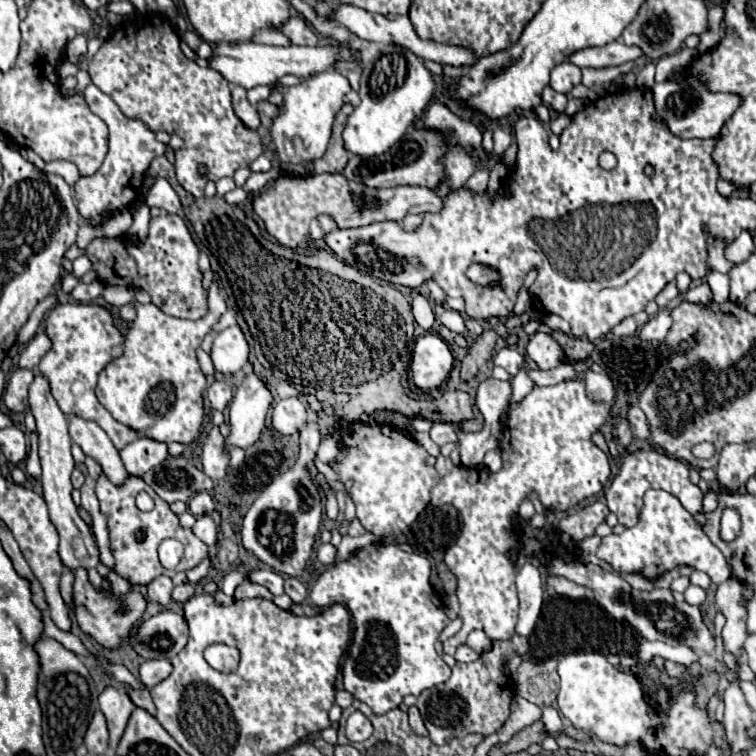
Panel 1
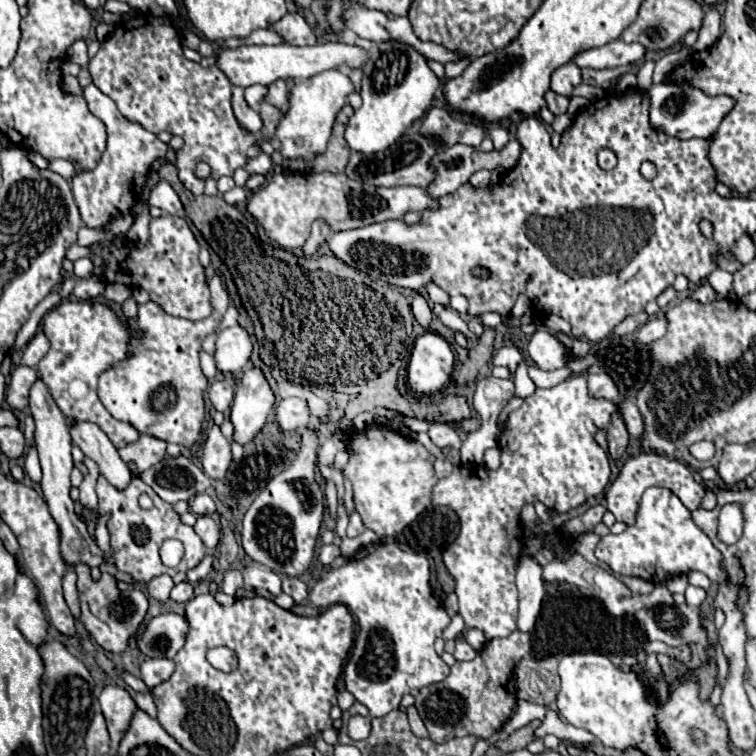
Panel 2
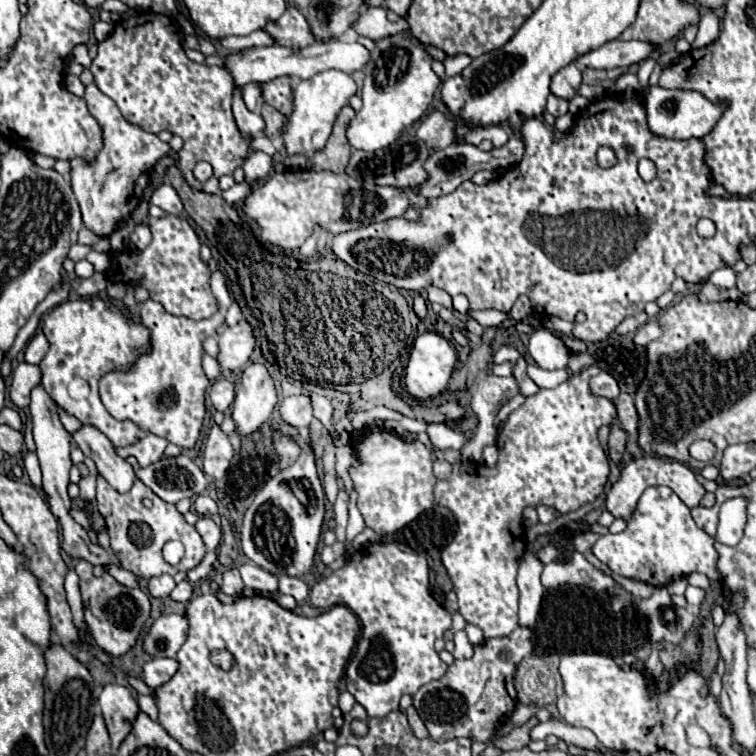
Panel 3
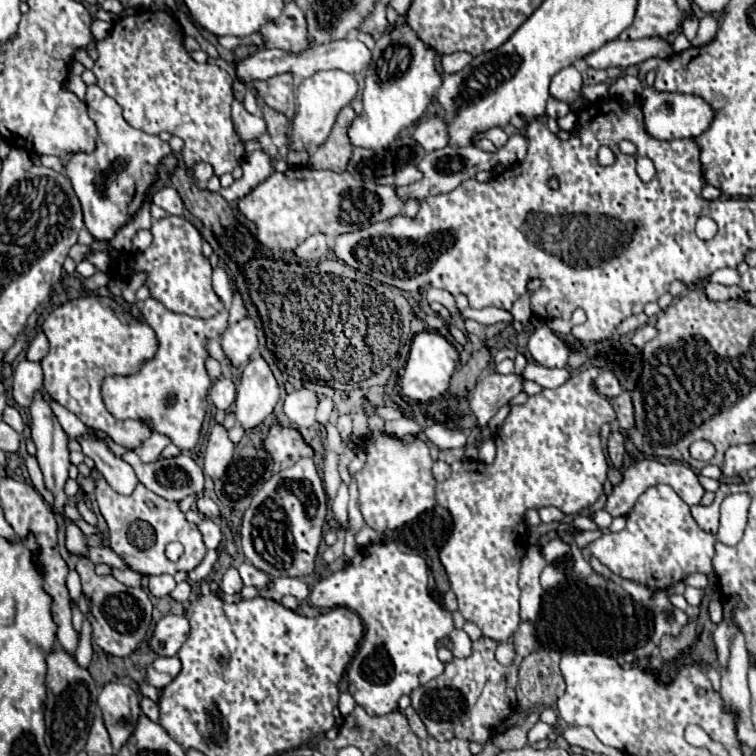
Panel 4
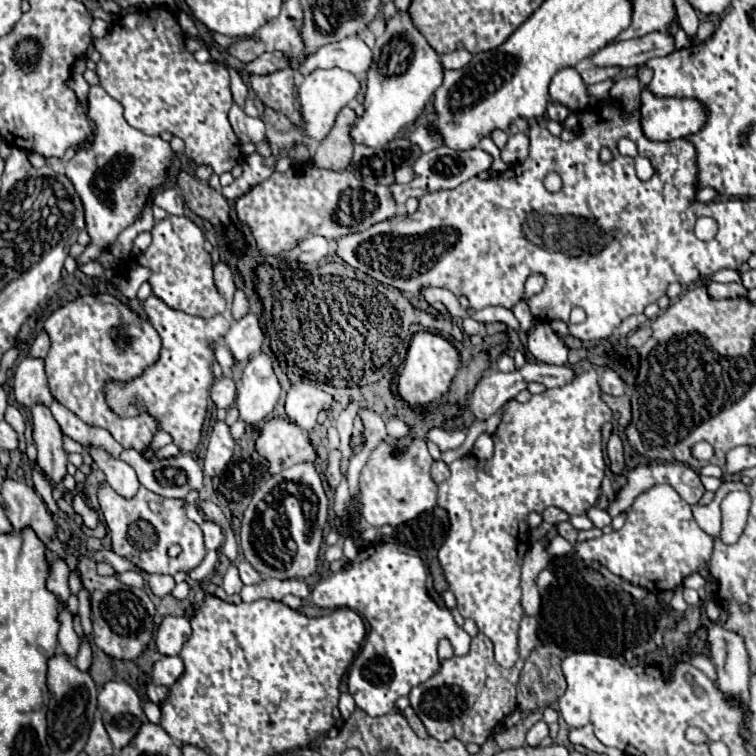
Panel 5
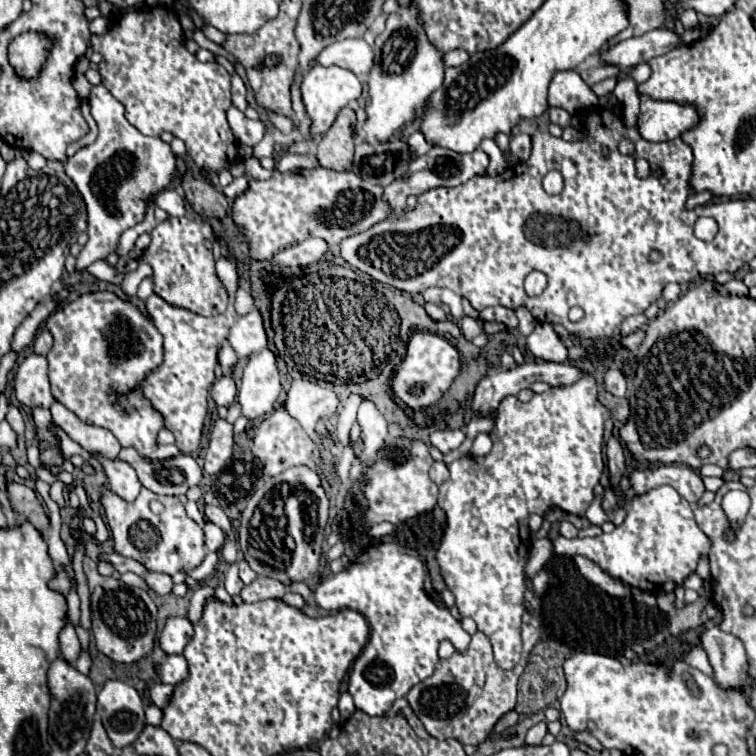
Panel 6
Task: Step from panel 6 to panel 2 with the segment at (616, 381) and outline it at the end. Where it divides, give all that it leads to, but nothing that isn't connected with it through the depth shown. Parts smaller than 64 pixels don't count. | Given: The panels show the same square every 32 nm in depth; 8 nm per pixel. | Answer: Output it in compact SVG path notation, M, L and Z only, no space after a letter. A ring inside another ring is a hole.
M606 372L588 374L588 394L592 398L604 398L604 400L610 400L610 402L616 402L616 396L618 396L616 386Z

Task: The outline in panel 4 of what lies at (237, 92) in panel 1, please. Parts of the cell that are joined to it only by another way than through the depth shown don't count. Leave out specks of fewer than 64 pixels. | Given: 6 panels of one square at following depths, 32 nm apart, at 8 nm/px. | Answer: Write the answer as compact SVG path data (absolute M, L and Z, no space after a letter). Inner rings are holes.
M238 98L232 104L232 120L234 120L234 128L236 128L238 136L244 142L266 132L266 122L262 120L262 116L254 116L254 114L246 112L244 104Z

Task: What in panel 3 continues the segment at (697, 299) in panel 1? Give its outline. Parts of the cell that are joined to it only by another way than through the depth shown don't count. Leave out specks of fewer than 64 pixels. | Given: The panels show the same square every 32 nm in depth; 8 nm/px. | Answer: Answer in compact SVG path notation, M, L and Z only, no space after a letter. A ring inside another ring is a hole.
M704 282L700 286L700 290L696 292L696 296L700 296L700 300L704 302L718 302L718 300L736 300L738 294L734 290L718 290L714 284Z

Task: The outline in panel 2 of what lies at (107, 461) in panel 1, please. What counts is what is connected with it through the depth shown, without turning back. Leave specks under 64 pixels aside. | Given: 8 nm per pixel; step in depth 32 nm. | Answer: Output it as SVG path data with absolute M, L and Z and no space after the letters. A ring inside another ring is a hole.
M72 420L70 436L72 436L72 442L78 444L80 450L100 466L100 474L112 486L116 486L116 488L128 486L132 472L122 462L122 458L118 456L118 450L108 440L108 436L94 422Z

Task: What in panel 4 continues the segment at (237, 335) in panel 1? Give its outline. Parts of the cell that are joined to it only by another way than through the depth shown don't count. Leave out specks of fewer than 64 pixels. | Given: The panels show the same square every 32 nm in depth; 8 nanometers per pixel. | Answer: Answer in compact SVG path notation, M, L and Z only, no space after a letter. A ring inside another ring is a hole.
M244 318L234 326L228 326L220 336L220 346L232 368L246 364L252 352L258 348L258 332L254 322L250 318Z

